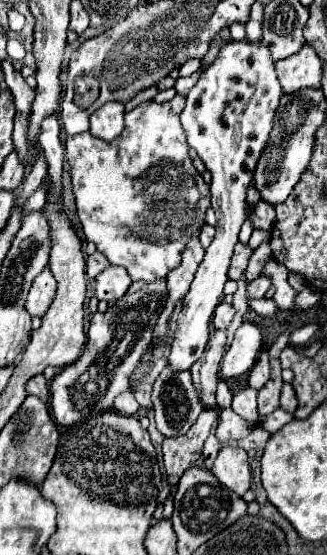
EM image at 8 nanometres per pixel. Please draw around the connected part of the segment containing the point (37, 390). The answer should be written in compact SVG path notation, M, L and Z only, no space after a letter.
M36 375L34 379L30 379L30 383L26 385L26 391L28 391L28 395L40 397L42 401L50 399L50 387L48 387L48 381L44 375Z

